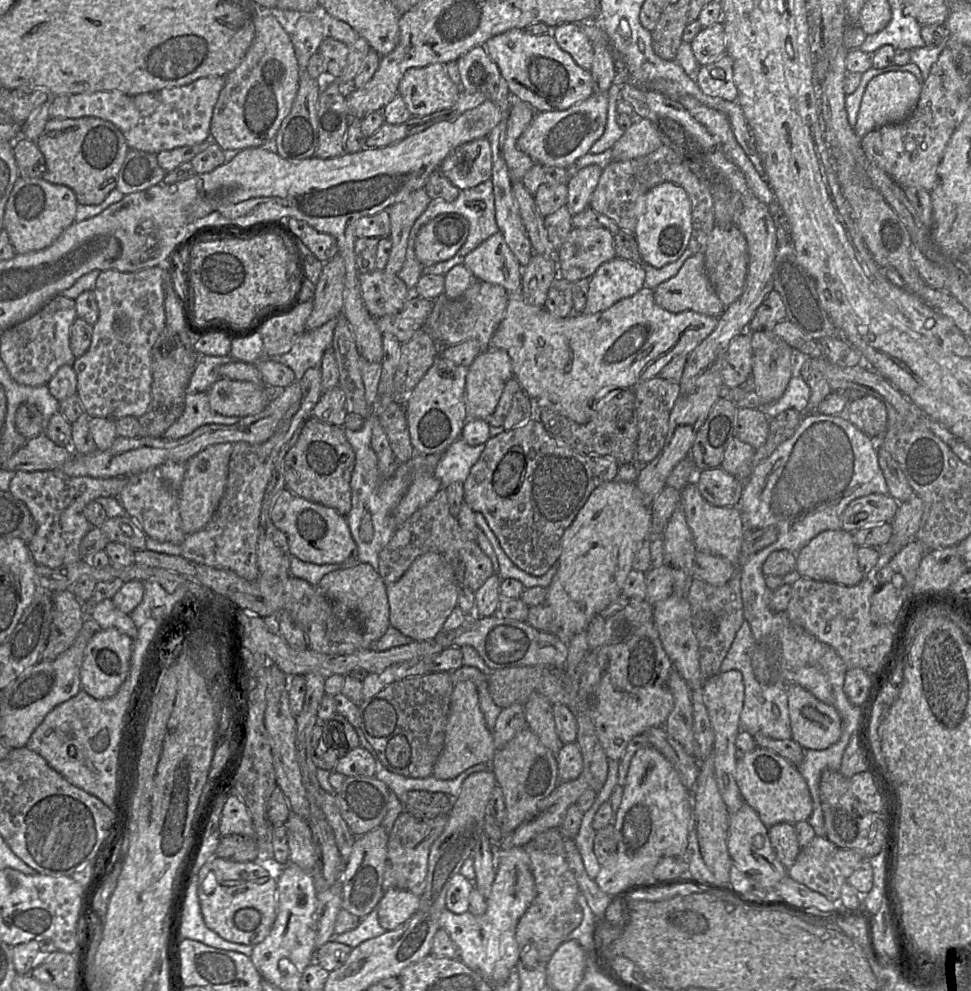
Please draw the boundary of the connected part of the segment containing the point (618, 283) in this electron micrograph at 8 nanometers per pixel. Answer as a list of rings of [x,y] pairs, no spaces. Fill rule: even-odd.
[[[615,257],[603,263],[589,279],[588,297],[582,313],[594,314],[639,292],[645,287],[646,271],[639,262]]]

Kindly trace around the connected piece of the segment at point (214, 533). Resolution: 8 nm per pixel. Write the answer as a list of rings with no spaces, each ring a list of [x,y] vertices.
[[[321,368],[308,369],[299,383],[301,398],[285,413],[275,433],[266,442],[233,444],[224,494],[210,522],[202,530],[186,536],[180,545],[182,557],[198,564],[233,571],[249,582],[258,579],[257,544],[263,497],[281,449],[291,440],[300,423],[307,419],[322,395]]]

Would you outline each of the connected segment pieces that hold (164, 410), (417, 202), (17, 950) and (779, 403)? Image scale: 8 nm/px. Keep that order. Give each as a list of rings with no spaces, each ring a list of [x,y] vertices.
[[[166,327],[164,331],[160,334],[160,336],[158,337],[157,341],[155,342],[152,348],[152,365],[151,365],[151,374],[152,374],[151,397],[152,397],[152,400],[151,400],[150,406],[147,412],[143,416],[138,418],[138,421],[142,429],[142,437],[150,437],[150,438],[163,437],[164,433],[168,430],[168,428],[172,426],[182,416],[185,410],[185,400],[186,400],[186,395],[187,395],[186,389],[187,389],[190,378],[192,376],[192,373],[195,370],[197,361],[200,356],[201,355],[194,349],[194,342],[193,342],[193,348],[187,349],[185,345],[183,344],[183,342],[181,341],[179,335],[173,332],[171,329],[168,329]]]
[[[422,188],[412,192],[406,199],[388,209],[392,249],[384,268],[386,272],[398,274],[401,270],[406,259],[410,231],[431,200],[426,189]]]
[[[33,939],[12,947],[13,963],[17,974],[30,974],[40,959],[57,951],[50,939]]]
[[[792,376],[781,397],[773,403],[758,405],[756,408],[772,419],[788,409],[799,413],[807,411],[810,387],[801,376]]]

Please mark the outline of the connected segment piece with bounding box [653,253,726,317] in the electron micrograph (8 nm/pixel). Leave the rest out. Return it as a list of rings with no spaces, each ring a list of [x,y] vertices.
[[[699,253],[689,257],[675,276],[659,284],[653,290],[653,296],[660,307],[672,313],[692,310],[701,314],[719,317],[726,308],[709,281],[705,269],[704,254]]]

